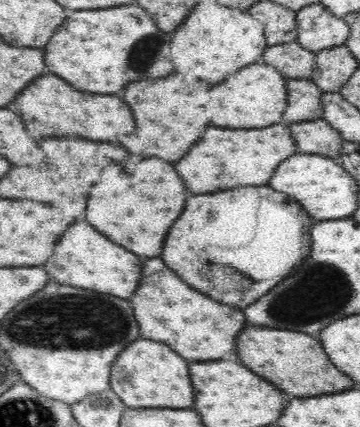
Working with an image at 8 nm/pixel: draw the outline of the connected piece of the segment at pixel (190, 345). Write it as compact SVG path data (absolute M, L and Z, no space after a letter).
M160 257L144 258L137 291L129 298L140 337L167 344L186 361L235 359L236 335L248 325L245 311L212 300L184 284L176 274Z

